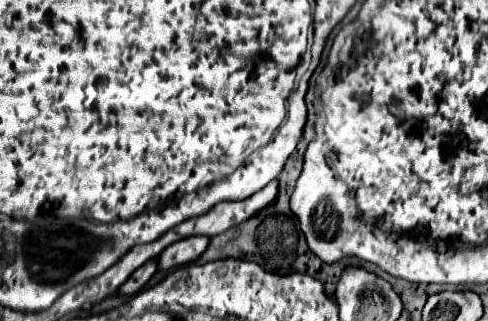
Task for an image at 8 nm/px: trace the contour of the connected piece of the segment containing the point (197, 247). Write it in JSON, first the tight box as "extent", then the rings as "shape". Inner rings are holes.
{"extent":[158,235,210,269],"shape":[[[192,235],[190,239],[182,239],[178,243],[172,243],[162,251],[158,257],[158,269],[170,269],[174,265],[184,265],[196,261],[208,247],[210,239],[202,239],[202,235]]]}

